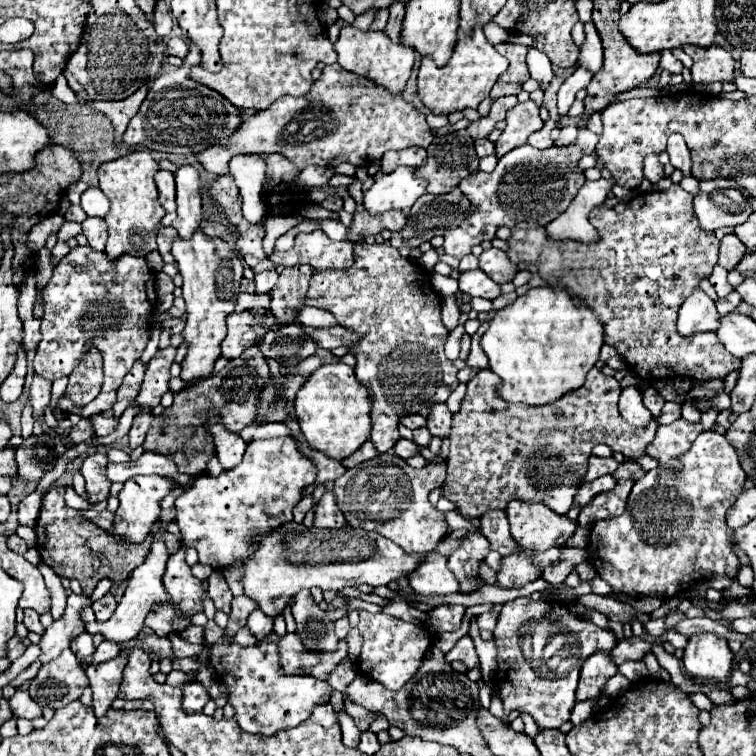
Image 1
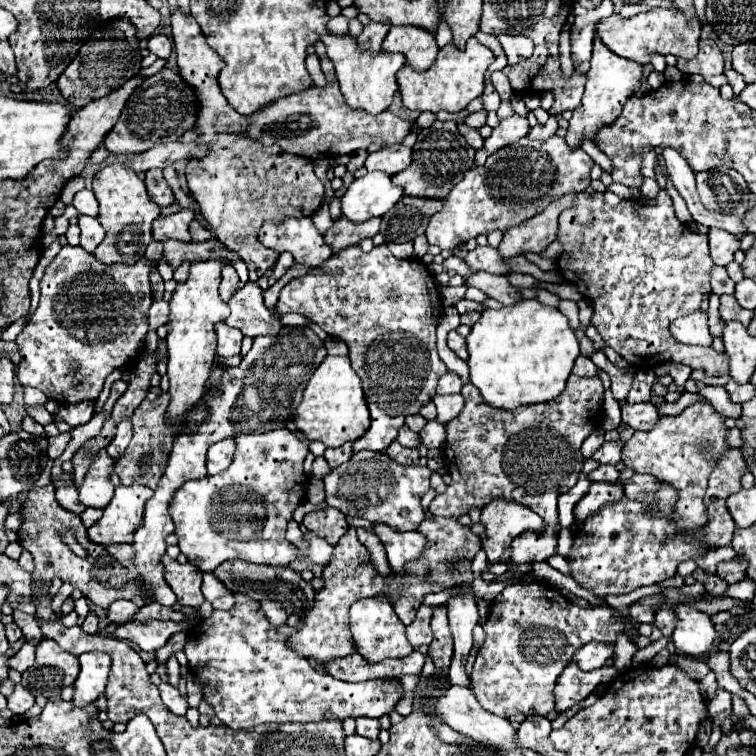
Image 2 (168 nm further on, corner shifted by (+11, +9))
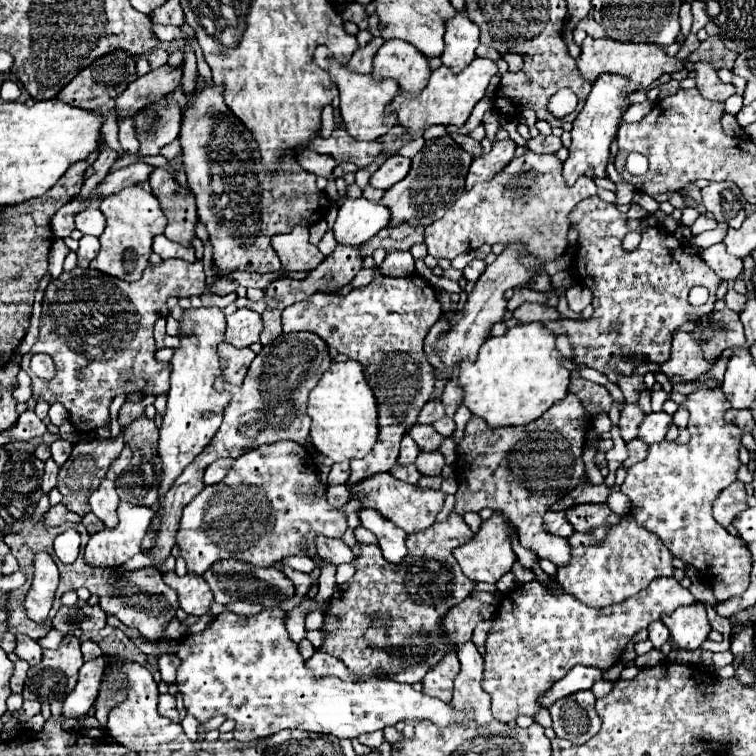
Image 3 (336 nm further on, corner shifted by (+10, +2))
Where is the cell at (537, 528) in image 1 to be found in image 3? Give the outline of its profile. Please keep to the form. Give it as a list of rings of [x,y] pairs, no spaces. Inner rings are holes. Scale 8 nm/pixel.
[[[492,515],[488,521],[482,523],[480,531],[462,547],[454,549],[454,557],[458,561],[458,565],[462,567],[464,575],[472,581],[486,581],[486,583],[498,583],[498,579],[502,575],[506,575],[514,561],[516,561],[516,555],[510,547],[510,535],[506,531],[506,525],[504,525],[504,519],[500,515]]]

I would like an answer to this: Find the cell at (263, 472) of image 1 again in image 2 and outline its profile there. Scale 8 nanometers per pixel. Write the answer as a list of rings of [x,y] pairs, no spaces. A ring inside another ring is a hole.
[[[287,428],[255,434],[237,434],[235,444],[237,450],[229,468],[225,468],[221,474],[215,476],[187,480],[173,494],[169,514],[175,522],[179,548],[187,556],[187,560],[203,572],[211,572],[221,562],[233,558],[249,560],[255,564],[287,566],[297,558],[297,549],[291,542],[285,540],[285,526],[291,520],[293,510],[301,504],[307,492],[307,476],[303,474],[303,460],[309,454],[309,448]]]

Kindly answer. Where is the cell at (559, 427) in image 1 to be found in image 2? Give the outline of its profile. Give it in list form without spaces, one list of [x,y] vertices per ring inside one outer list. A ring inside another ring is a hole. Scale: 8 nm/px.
[[[569,376],[569,382],[561,396],[545,404],[529,404],[519,406],[517,410],[497,410],[483,402],[479,390],[467,382],[461,390],[465,398],[465,408],[457,418],[447,422],[447,442],[443,446],[445,466],[453,478],[447,490],[433,498],[429,504],[429,512],[435,516],[461,516],[467,514],[475,506],[483,506],[493,498],[513,498],[531,510],[535,510],[545,520],[545,534],[525,532],[517,536],[511,544],[511,558],[507,560],[509,566],[523,566],[545,562],[549,556],[555,554],[557,546],[557,498],[563,490],[571,490],[573,482],[577,482],[577,474],[583,466],[581,444],[583,440],[597,428],[603,416],[603,382],[599,376]]]

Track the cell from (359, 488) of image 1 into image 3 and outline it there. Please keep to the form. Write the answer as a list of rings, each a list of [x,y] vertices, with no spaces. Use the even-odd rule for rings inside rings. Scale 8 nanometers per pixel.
[[[378,473],[378,477],[370,477],[362,481],[362,485],[350,487],[352,499],[358,499],[362,507],[372,507],[378,513],[382,513],[386,519],[390,519],[396,527],[404,529],[406,533],[418,533],[426,531],[434,521],[436,515],[440,513],[446,495],[442,491],[432,491],[432,489],[420,489],[416,485],[406,485],[392,477],[390,473]]]

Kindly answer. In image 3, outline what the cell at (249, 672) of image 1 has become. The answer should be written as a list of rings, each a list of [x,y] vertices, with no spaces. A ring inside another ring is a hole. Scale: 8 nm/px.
[[[266,609],[258,615],[236,615],[236,613],[222,613],[218,615],[204,631],[188,633],[178,641],[176,651],[170,647],[170,639],[150,643],[138,631],[130,631],[130,639],[136,647],[152,657],[159,658],[163,654],[176,653],[180,659],[178,667],[178,681],[176,687],[184,697],[186,711],[192,713],[200,723],[216,717],[226,715],[236,721],[234,739],[236,741],[254,741],[262,737],[270,737],[282,729],[302,729],[314,731],[344,739],[356,739],[362,733],[374,733],[388,725],[396,725],[398,721],[432,721],[438,727],[446,725],[468,725],[470,717],[466,713],[456,713],[448,703],[428,697],[412,689],[412,685],[404,685],[390,679],[370,679],[370,681],[342,681],[336,677],[314,677],[308,673],[302,655],[294,641],[290,641],[284,613],[280,609]]]

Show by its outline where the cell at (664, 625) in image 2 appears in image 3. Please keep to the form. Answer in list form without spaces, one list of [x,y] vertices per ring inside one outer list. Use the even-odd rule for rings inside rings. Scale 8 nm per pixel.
[[[656,621],[656,623],[648,625],[648,639],[652,641],[652,645],[656,649],[660,649],[666,641],[670,641],[670,633],[662,621]]]

